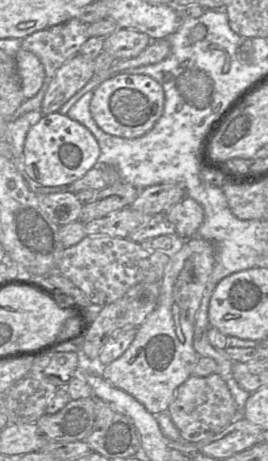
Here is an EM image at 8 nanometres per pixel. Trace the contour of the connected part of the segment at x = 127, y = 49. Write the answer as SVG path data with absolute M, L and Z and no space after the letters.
M118 28L104 38L103 51L117 60L134 58L141 54L151 42L152 39L145 33Z

